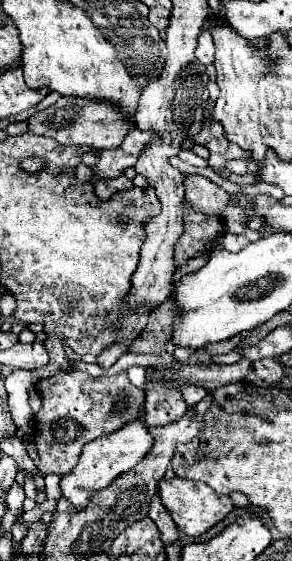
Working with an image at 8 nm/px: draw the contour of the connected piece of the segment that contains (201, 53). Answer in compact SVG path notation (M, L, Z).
M202 31L198 37L198 47L196 47L196 59L202 65L210 65L214 61L214 41L210 33Z

